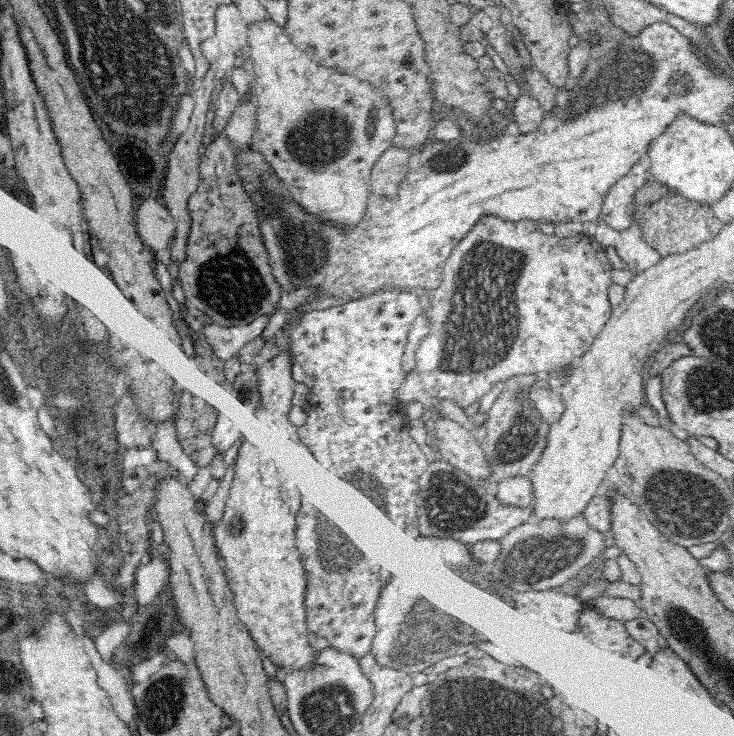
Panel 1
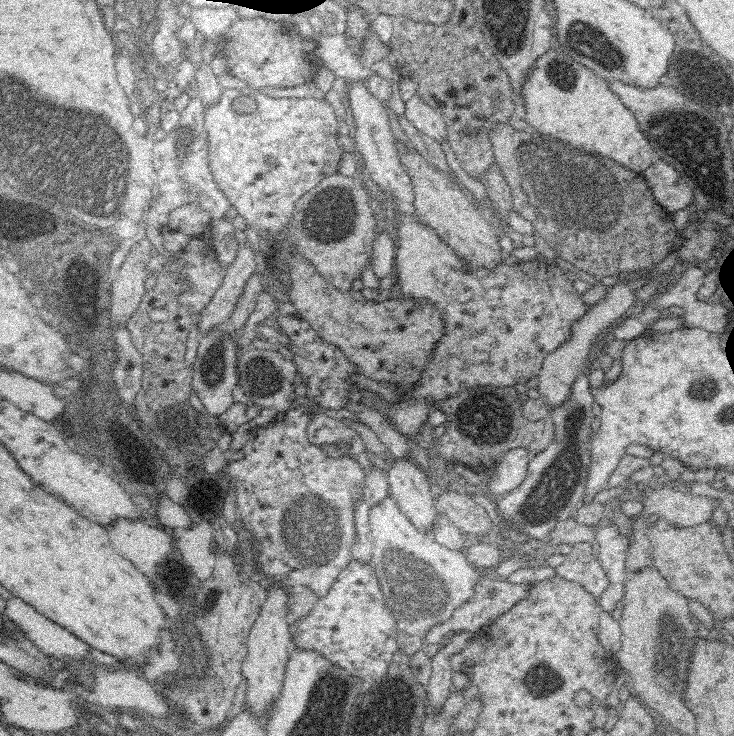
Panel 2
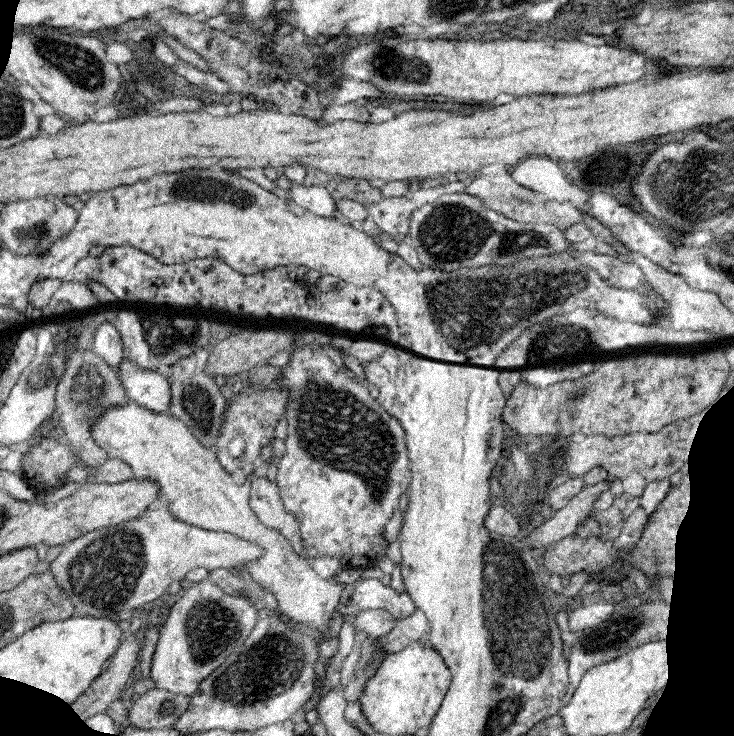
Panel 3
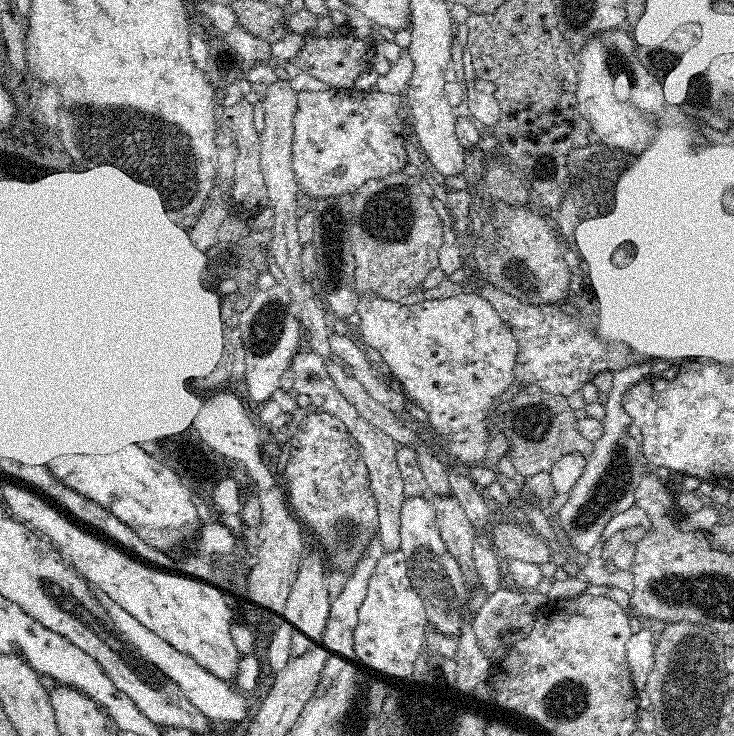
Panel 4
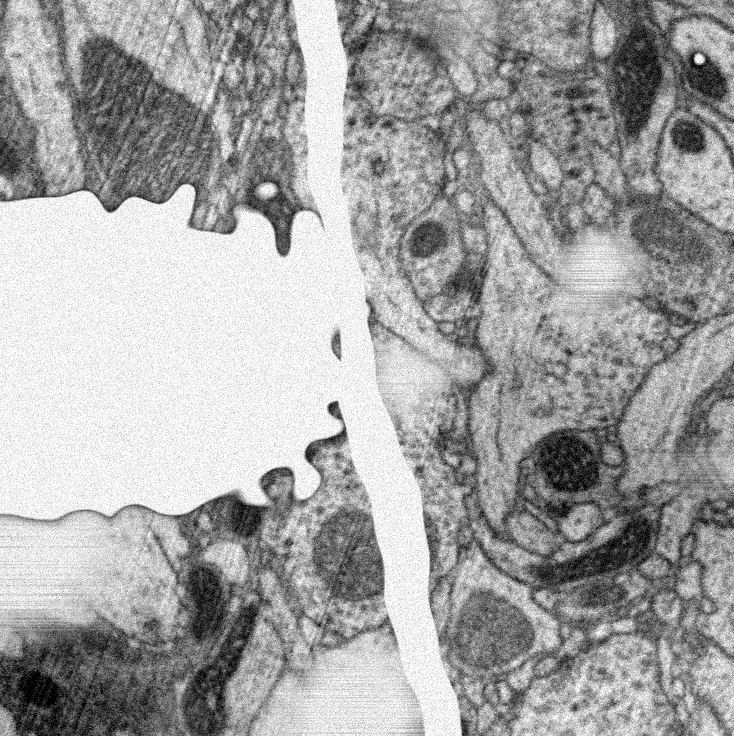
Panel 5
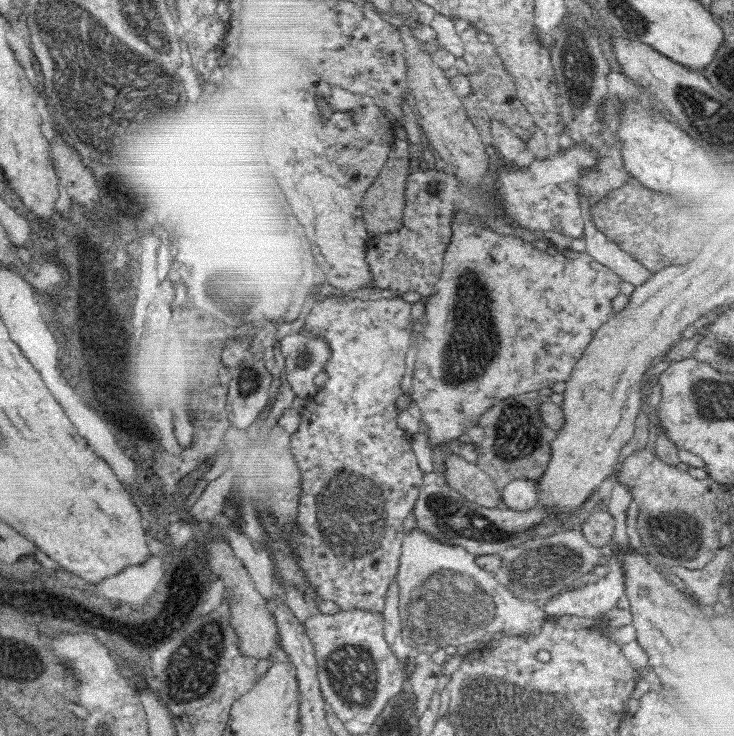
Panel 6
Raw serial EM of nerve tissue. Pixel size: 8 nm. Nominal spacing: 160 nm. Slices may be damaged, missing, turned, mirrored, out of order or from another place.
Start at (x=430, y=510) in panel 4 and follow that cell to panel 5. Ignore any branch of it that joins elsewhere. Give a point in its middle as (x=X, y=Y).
(x=495, y=627)

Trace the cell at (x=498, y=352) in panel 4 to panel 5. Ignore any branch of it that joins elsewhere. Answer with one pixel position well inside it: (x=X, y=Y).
(x=381, y=176)

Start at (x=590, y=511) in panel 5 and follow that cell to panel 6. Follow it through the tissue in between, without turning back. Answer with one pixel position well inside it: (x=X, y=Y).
(x=519, y=495)

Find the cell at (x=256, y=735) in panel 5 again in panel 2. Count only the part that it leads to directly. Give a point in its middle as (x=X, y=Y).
(x=271, y=636)

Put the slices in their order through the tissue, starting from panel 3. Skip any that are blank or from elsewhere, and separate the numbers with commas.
3, 1, 6, 5, 2, 4

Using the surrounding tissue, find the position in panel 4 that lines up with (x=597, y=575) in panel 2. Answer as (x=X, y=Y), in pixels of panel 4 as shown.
(x=624, y=600)

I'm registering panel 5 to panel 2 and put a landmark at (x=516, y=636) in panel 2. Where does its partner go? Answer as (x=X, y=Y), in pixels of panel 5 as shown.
(x=585, y=679)

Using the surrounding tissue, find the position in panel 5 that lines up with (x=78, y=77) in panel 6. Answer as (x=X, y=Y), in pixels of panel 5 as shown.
(x=116, y=104)

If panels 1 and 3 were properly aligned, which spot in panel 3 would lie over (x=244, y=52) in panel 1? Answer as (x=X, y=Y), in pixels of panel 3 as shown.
(x=665, y=324)

